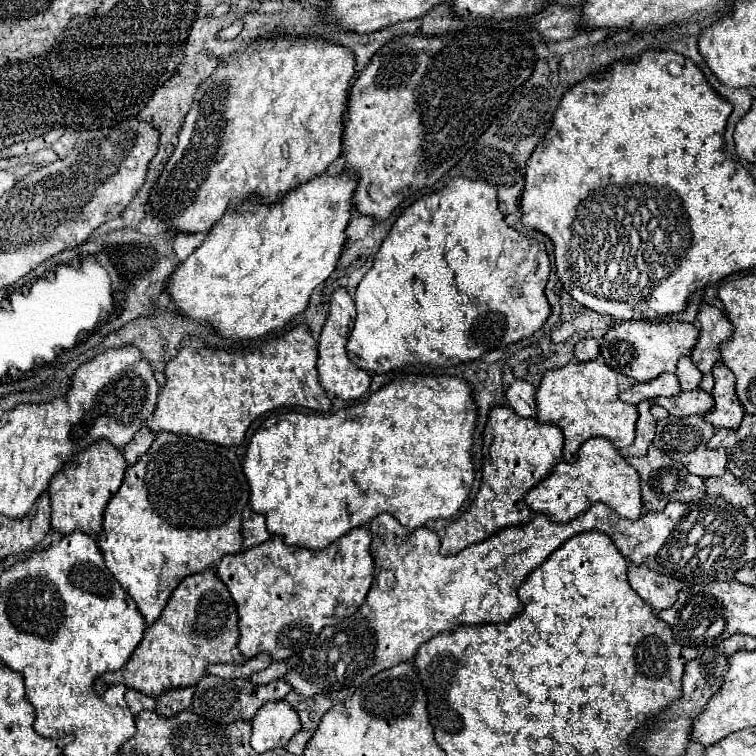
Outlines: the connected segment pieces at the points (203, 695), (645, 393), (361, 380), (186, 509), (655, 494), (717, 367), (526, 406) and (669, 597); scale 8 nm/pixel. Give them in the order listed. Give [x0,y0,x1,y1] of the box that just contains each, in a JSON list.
[[192,676,290,724],[620,374,682,404],[316,288,370,400],[100,432,250,624],[626,446,706,512],[704,360,744,428],[506,380,538,418],[628,564,684,612]]

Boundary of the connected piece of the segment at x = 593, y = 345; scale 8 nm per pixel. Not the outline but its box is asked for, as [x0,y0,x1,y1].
[574,338,600,362]

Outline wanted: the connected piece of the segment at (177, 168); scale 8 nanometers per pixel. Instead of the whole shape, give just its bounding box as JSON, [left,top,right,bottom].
[150,38,354,234]

